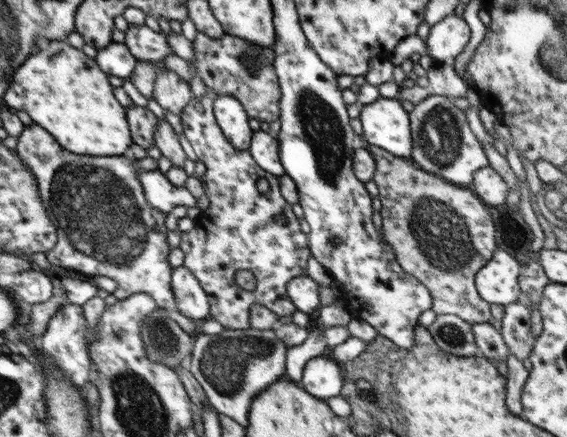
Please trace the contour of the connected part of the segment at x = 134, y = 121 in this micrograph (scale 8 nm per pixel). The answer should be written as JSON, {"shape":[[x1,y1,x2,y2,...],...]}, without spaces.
{"shape":[[134,104,132,107,125,107,124,110,134,144,146,150,154,147,153,136,158,126,158,118,146,107]]}

